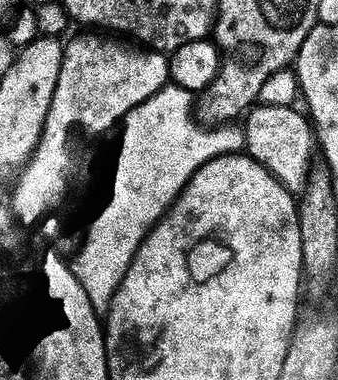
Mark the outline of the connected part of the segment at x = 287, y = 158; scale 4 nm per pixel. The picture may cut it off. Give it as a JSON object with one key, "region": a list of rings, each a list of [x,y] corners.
{"region":[[[259,104],[249,110],[245,121],[245,150],[249,157],[268,168],[293,195],[304,193],[313,171],[313,154],[317,152],[316,131],[310,119],[293,106]]]}

